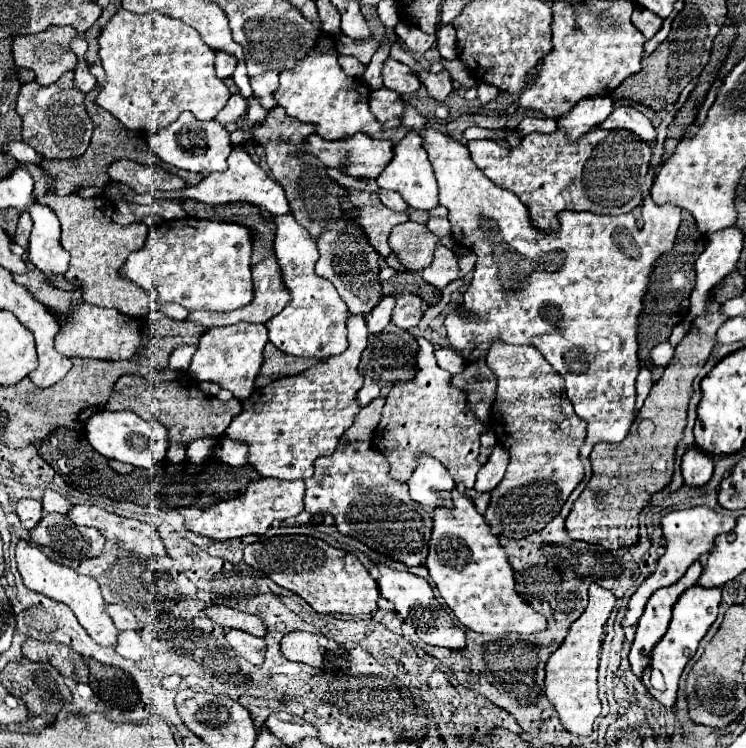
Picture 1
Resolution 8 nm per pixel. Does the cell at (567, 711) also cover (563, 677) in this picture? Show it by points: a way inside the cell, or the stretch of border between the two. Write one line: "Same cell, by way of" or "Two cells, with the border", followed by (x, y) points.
Same cell, by way of (566, 694)

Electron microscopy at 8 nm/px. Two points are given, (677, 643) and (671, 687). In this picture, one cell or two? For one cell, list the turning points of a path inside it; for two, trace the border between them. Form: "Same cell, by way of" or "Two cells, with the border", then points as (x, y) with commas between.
Same cell, by way of (674, 665)

